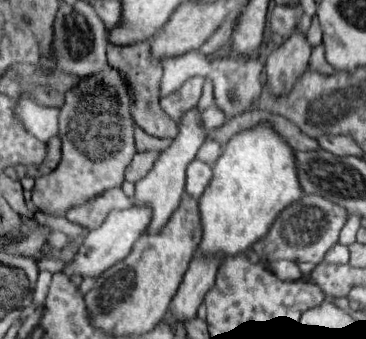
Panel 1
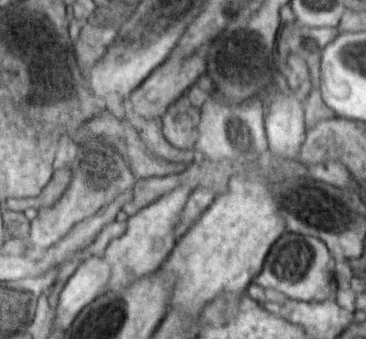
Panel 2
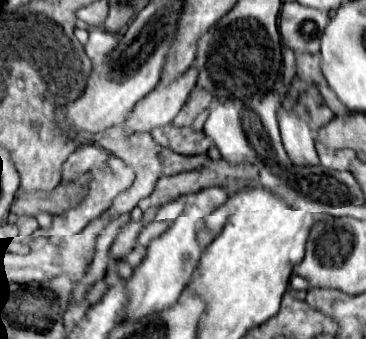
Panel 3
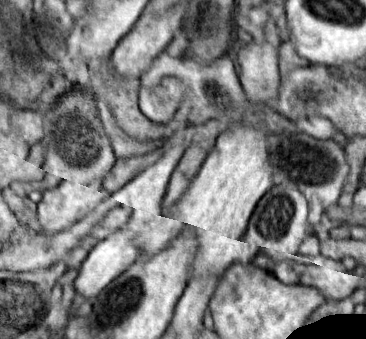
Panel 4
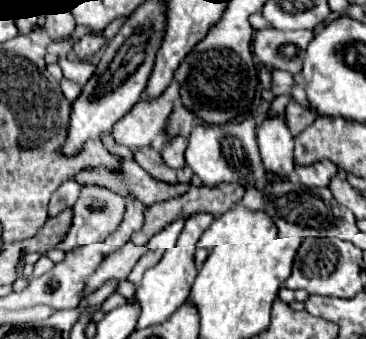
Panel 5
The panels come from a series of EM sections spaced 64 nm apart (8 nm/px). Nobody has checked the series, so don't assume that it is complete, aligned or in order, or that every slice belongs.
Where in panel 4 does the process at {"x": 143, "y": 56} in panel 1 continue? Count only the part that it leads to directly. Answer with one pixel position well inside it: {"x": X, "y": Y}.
{"x": 121, "y": 97}

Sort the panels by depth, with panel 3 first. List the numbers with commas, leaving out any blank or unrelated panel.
3, 5, 2, 4, 1

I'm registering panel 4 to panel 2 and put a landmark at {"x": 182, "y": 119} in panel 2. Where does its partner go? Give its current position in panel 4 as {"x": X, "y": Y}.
{"x": 157, "y": 91}

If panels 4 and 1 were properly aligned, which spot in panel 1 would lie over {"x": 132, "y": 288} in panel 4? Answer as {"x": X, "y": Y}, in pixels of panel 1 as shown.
{"x": 126, "y": 278}

